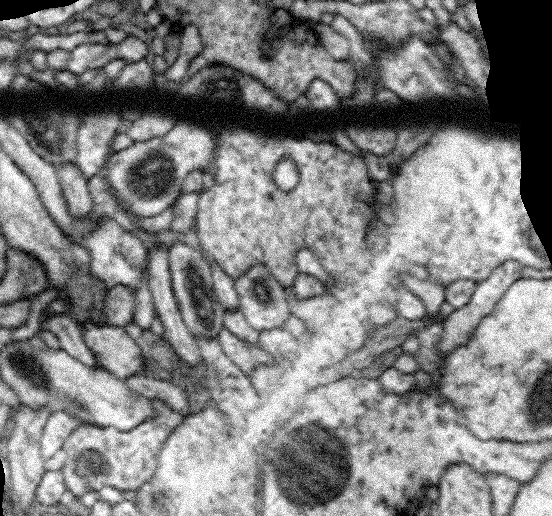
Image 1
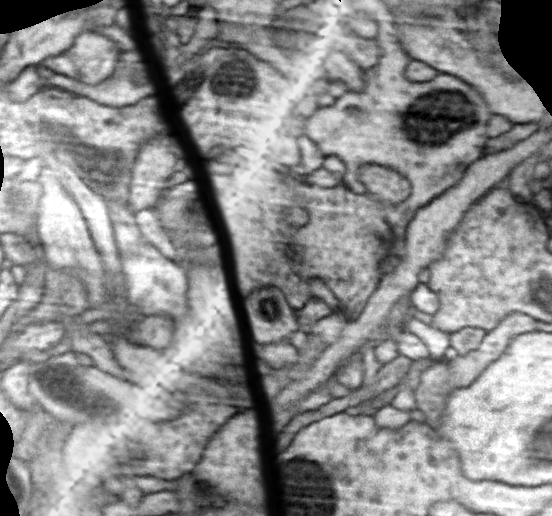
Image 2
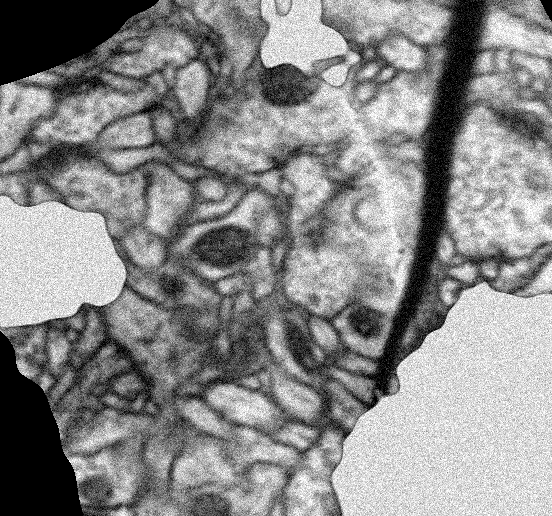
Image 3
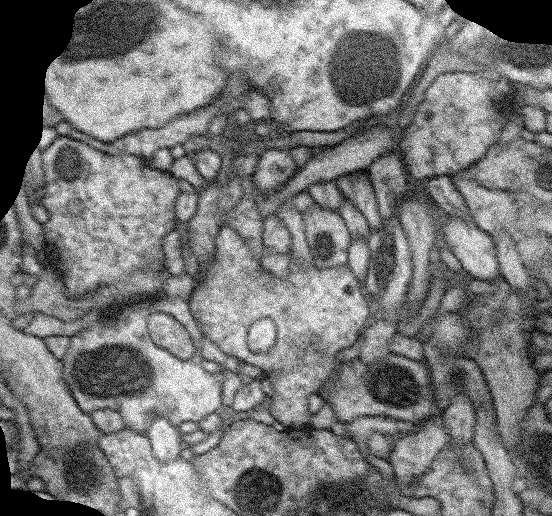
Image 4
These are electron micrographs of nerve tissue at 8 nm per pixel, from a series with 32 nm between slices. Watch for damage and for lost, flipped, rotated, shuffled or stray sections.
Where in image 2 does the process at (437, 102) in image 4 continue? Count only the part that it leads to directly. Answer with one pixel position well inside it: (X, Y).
(238, 465)

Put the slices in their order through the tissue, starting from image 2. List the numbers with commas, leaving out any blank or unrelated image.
2, 1, 4, 3

